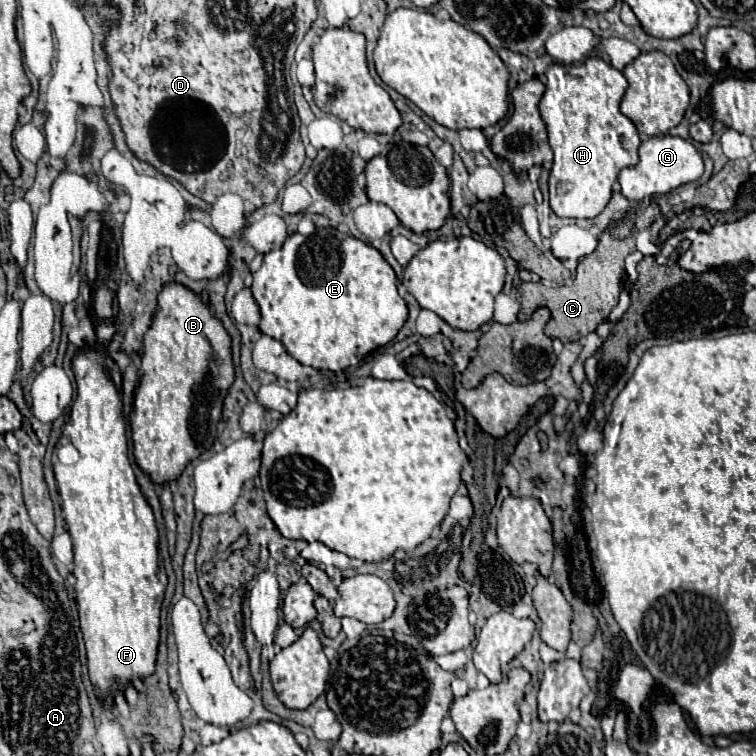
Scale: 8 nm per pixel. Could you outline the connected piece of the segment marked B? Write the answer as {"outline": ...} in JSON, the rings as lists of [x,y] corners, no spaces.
{"outline":[[[164,284],[158,294],[158,310],[144,334],[138,376],[140,384],[130,416],[134,458],[160,486],[176,480],[192,458],[212,446],[224,398],[234,382],[228,332],[212,314],[210,304],[184,284]]]}

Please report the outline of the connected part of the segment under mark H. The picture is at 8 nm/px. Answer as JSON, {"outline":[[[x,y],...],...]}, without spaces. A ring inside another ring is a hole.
{"outline":[[[588,56],[578,64],[552,64],[546,70],[546,78],[546,92],[538,108],[546,122],[550,148],[554,152],[554,166],[550,170],[550,208],[560,218],[594,218],[610,202],[612,184],[620,170],[638,164],[638,130],[634,122],[620,112],[620,102],[628,82],[620,70],[598,56]]]}

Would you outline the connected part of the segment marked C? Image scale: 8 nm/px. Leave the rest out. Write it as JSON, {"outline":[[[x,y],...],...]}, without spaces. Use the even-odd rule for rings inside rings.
{"outline":[[[638,228],[632,230],[630,236],[626,236],[624,240],[614,238],[608,230],[602,234],[598,248],[586,256],[580,264],[578,264],[578,274],[576,280],[572,282],[572,286],[568,288],[548,288],[542,284],[534,284],[528,282],[524,284],[524,292],[522,292],[522,308],[520,312],[526,312],[526,320],[532,316],[532,312],[538,306],[548,306],[552,312],[550,322],[546,324],[546,334],[550,338],[560,338],[562,342],[576,342],[580,338],[584,338],[588,332],[594,332],[596,326],[600,324],[600,320],[606,320],[606,316],[598,316],[600,310],[596,310],[596,306],[606,306],[606,308],[614,308],[618,304],[618,296],[622,292],[622,276],[624,276],[624,258],[636,250],[634,238],[636,238]]]}

